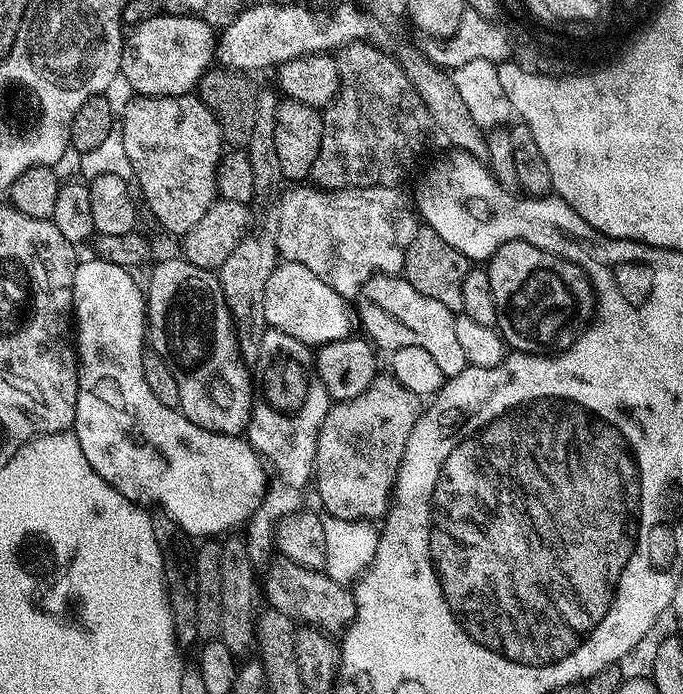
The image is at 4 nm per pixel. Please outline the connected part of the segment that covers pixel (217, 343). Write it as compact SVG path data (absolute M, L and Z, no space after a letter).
M183 258L177 260L164 260L153 263L148 276L148 288L146 284L146 336L150 341L151 351L162 354L162 358L166 358L166 362L172 366L174 370L174 378L178 378L178 398L180 399L179 411L190 422L194 422L199 428L205 428L211 432L221 432L223 436L240 436L247 429L248 418L252 415L252 402L254 399L253 381L248 381L248 372L244 369L244 364L240 361L240 352L236 349L238 339L236 330L233 325L232 315L228 311L227 302L224 300L223 288L220 285L220 277L215 271L207 268L199 268L194 266L190 261Z

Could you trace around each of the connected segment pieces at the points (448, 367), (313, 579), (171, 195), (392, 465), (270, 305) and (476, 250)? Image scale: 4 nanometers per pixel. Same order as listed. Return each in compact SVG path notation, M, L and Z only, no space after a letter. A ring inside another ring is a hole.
M377 274L371 276L364 285L368 287L368 296L372 296L372 300L376 300L376 304L384 304L384 308L392 308L392 312L396 312L396 316L400 316L400 320L404 320L404 324L412 324L412 328L416 328L416 332L424 332L424 336L428 336L426 351L437 362L444 378L462 374L462 370L469 367L466 362L466 354L462 354L462 346L454 334L457 313L451 312L449 308L442 306L442 302L438 302L434 298L426 298L426 294L418 294L418 290L414 290L414 286L410 286L410 282L399 275L382 276Z
M281 559L271 565L268 581L263 581L262 594L268 598L268 608L278 610L295 620L297 625L325 633L333 638L347 632L356 619L356 598L345 585L334 582L327 572L314 572L294 562Z
M189 94L187 96L136 96L135 98L132 98L132 101L130 101L128 105L125 106L124 117L122 117L121 120L119 117L118 140L119 140L119 136L120 136L121 142L124 143L124 156L126 159L129 160L130 163L132 163L132 168L134 171L136 171L136 180L138 183L140 183L141 193L139 192L139 195L142 197L142 200L143 200L142 195L144 195L144 200L146 203L148 203L148 208L150 211L152 211L153 218L156 219L157 222L160 223L161 226L164 227L166 231L173 232L173 234L176 235L177 238L183 238L187 236L190 230L194 230L194 226L198 226L198 221L202 219L202 214L206 214L206 210L210 210L212 201L217 199L217 196L218 196L217 189L216 189L217 168L220 164L222 153L225 151L226 141L223 134L221 134L220 132L220 127L218 126L218 122L216 121L216 119L214 118L214 114L210 114L210 110L208 109L208 107L205 104L203 104L203 102L200 101L199 95L196 95L196 94Z
M377 375L367 391L354 400L341 400L329 407L318 434L316 466L314 469L314 492L320 495L319 507L329 516L346 520L380 522L388 515L394 499L396 476L406 454L406 442L414 430L422 411L421 397L402 386L391 375Z
M279 263L266 282L263 292L264 318L271 328L298 338L308 347L320 347L351 335L352 320L345 297L338 295L326 282L301 263Z
M453 151L453 156L448 156L445 160L440 160L428 173L424 176L424 181L420 184L420 189L417 190L416 196L414 192L414 204L418 209L418 216L427 227L436 231L438 238L442 238L442 242L450 242L450 246L454 246L454 250L458 250L462 255L469 260L469 262L487 262L492 259L494 253L503 246L508 240L518 240L518 201L520 198L511 192L507 192L499 185L499 182L493 177L492 173L483 163L475 160L466 152Z

